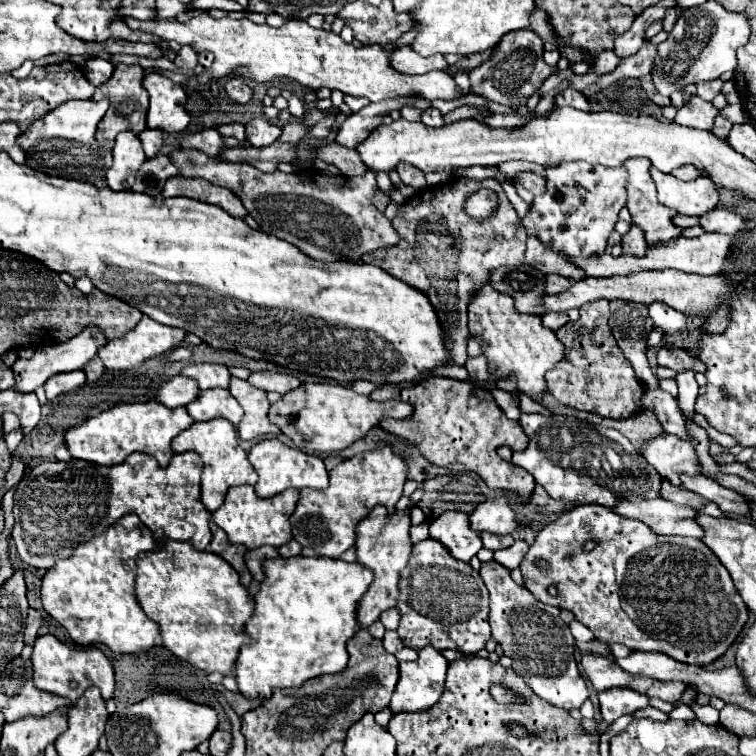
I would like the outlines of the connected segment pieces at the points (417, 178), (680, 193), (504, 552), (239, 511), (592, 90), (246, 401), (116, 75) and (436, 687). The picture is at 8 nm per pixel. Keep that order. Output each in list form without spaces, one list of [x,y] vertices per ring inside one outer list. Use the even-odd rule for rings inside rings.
[[[400,163],[398,167],[398,175],[402,179],[402,183],[414,187],[414,189],[422,189],[426,187],[426,179],[424,179],[424,173],[420,169],[416,169],[414,165],[408,165],[408,163]]]
[[[650,169],[650,175],[658,187],[658,199],[662,205],[676,209],[680,215],[704,215],[718,205],[718,191],[708,177],[700,176],[693,181],[684,182],[658,171]]]
[[[516,541],[512,547],[508,549],[500,549],[500,551],[494,551],[494,561],[498,561],[502,567],[506,569],[518,569],[526,551],[528,551],[528,543],[526,541]]]
[[[238,485],[232,487],[226,495],[226,501],[218,511],[212,513],[212,519],[218,527],[222,527],[230,539],[230,543],[240,543],[246,549],[256,549],[262,545],[272,545],[272,547],[282,547],[292,539],[290,531],[290,515],[294,513],[298,501],[298,491],[296,489],[286,489],[284,493],[278,493],[270,499],[260,499],[254,493],[252,485]]]
[[[644,43],[642,49],[632,55],[632,57],[626,57],[626,59],[620,59],[618,67],[608,73],[608,75],[602,75],[596,83],[592,83],[590,87],[586,87],[582,93],[592,99],[596,97],[600,91],[608,89],[610,85],[614,85],[616,81],[620,79],[640,79],[644,75],[650,75],[650,67],[654,65],[654,55],[656,55],[656,47],[650,45],[650,43]]]
[[[232,377],[230,393],[244,409],[244,419],[238,425],[238,433],[242,439],[256,439],[262,435],[278,435],[280,429],[270,423],[268,409],[270,401],[266,399],[266,391],[252,387],[248,381]]]
[[[116,65],[112,77],[100,85],[94,93],[94,99],[102,99],[108,97],[110,99],[110,109],[106,111],[102,123],[98,125],[98,143],[106,149],[114,147],[114,137],[120,131],[134,131],[136,135],[142,133],[146,129],[146,111],[148,111],[148,91],[142,85],[144,81],[144,69],[140,65]]]
[[[424,647],[412,663],[400,663],[400,681],[392,695],[390,709],[398,711],[424,711],[430,709],[444,691],[448,661],[434,649]]]

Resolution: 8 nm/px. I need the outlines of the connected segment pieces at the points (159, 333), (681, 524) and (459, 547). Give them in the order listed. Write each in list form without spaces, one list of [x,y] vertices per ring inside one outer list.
[[[144,315],[136,329],[132,329],[120,339],[108,341],[106,347],[98,349],[98,357],[102,359],[106,369],[140,367],[144,361],[160,357],[178,347],[184,335],[186,331],[160,325]]]
[[[652,499],[642,503],[622,501],[614,507],[624,517],[638,519],[658,531],[660,535],[686,535],[686,537],[704,537],[704,529],[696,523],[696,511],[692,507],[676,505],[666,499]]]
[[[446,511],[446,515],[440,515],[438,519],[434,519],[430,523],[430,539],[438,539],[454,559],[468,563],[480,549],[482,549],[482,541],[478,537],[476,531],[470,531],[470,523],[466,523],[468,515],[460,513],[460,511]]]

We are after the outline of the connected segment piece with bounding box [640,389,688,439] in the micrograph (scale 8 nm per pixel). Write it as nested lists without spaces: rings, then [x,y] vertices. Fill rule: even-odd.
[[[662,389],[644,391],[640,403],[642,403],[642,409],[648,409],[658,417],[658,421],[666,433],[678,435],[680,439],[688,439],[684,419],[680,415],[680,407],[672,395],[668,395]]]

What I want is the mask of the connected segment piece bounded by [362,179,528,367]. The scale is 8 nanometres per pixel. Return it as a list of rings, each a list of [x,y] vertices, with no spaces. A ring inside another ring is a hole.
[[[452,179],[444,185],[418,191],[414,197],[398,205],[392,225],[398,231],[400,241],[394,247],[376,249],[368,255],[362,255],[362,261],[384,269],[392,277],[408,283],[428,297],[444,329],[444,343],[450,351],[448,365],[462,367],[468,355],[468,305],[476,289],[488,281],[488,275],[494,267],[518,267],[524,263],[528,235],[518,227],[518,215],[502,185],[492,179]],[[482,187],[490,187],[500,195],[500,207],[488,221],[478,223],[462,211],[462,205],[474,191]]]

